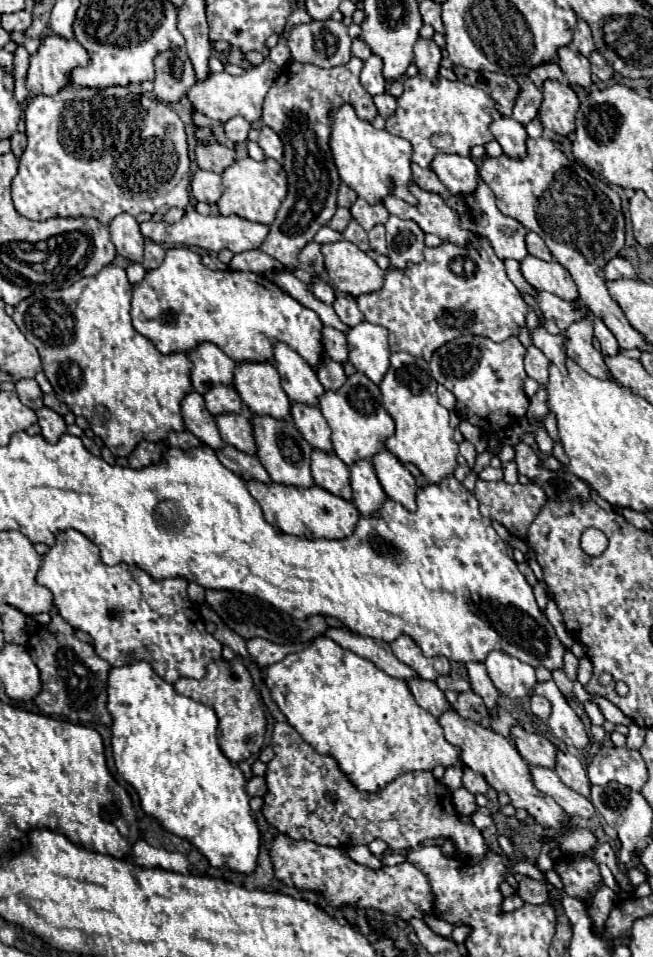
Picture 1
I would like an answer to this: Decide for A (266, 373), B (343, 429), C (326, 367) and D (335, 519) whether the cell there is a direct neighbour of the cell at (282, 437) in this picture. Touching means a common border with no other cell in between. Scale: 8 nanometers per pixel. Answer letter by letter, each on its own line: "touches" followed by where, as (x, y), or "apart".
A: touches (270, 416)
B: apart
C: apart
D: touches (292, 484)

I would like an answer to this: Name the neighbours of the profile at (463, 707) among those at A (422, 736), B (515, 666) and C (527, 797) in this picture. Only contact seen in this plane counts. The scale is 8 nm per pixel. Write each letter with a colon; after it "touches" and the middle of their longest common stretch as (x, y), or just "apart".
A: apart
B: apart
C: touches (469, 718)

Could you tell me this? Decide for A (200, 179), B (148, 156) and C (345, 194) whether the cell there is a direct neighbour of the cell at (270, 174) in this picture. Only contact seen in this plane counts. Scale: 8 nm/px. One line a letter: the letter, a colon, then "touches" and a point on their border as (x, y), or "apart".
A: touches (222, 188)
B: apart
C: apart

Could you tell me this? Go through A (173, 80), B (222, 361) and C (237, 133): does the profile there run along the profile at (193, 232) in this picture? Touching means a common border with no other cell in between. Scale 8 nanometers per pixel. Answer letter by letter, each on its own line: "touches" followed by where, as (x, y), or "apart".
A: apart
B: apart
C: apart

